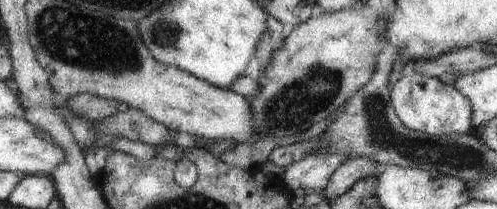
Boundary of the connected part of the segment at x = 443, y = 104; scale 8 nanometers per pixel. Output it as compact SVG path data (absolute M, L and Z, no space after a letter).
M407 74L390 88L391 102L396 115L409 130L430 135L465 134L473 125L473 105L460 90L441 82L437 77Z

